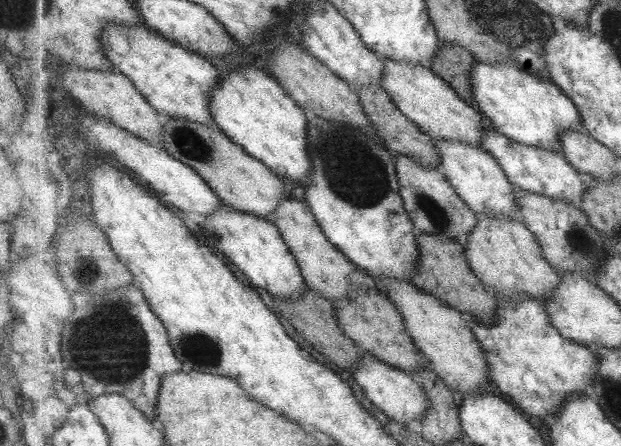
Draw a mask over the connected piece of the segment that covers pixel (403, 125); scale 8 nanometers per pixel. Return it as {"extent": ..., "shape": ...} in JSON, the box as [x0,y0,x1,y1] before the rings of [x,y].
{"extent":[354,85,442,166],"shape":[[[360,85],[360,87],[354,87],[354,89],[360,95],[365,111],[375,126],[375,133],[381,139],[383,145],[387,145],[388,149],[393,153],[402,153],[403,155],[411,156],[418,163],[440,166],[442,157],[436,140],[426,135],[414,120],[409,119],[398,108],[394,99],[387,93],[387,90],[383,86]]]}

